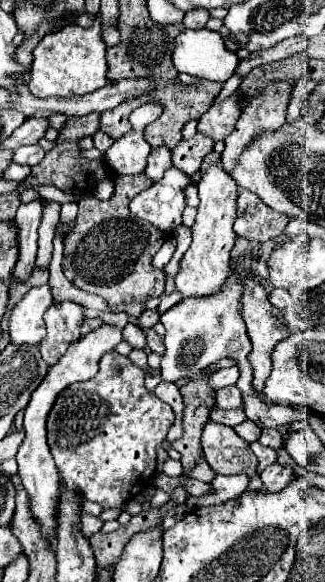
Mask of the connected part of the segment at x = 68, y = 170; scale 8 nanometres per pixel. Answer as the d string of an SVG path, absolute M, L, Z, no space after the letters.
M92 113L88 117L68 117L66 127L60 131L58 137L58 145L48 151L44 155L44 159L32 167L30 177L26 177L26 187L32 185L54 185L66 193L84 193L84 191L92 191L94 185L102 179L114 179L116 173L112 173L112 169L104 163L104 161L88 161L84 157L80 157L80 149L78 149L78 139L84 135L94 135L100 127L98 121L98 113Z

